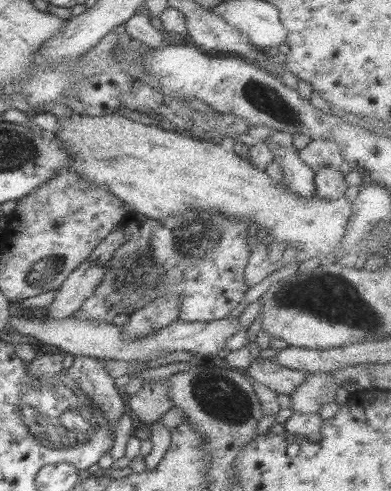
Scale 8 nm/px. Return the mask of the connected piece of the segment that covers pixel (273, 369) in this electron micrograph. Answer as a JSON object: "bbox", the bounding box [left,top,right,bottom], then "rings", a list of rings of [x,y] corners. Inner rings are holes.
{"bbox":[244,357,311,395],"rings":[[[257,357],[244,370],[244,373],[269,390],[288,395],[299,386],[299,383],[303,382],[307,375],[311,375],[311,373],[301,370],[289,370],[289,368],[283,368],[267,358]]]}

